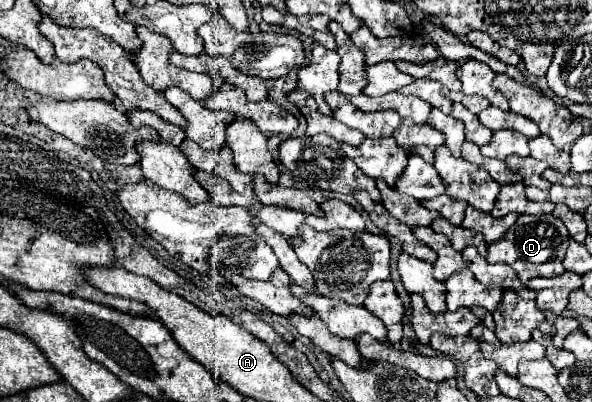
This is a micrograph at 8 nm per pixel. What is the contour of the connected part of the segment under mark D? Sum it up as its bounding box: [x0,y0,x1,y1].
[488,214,568,282]

